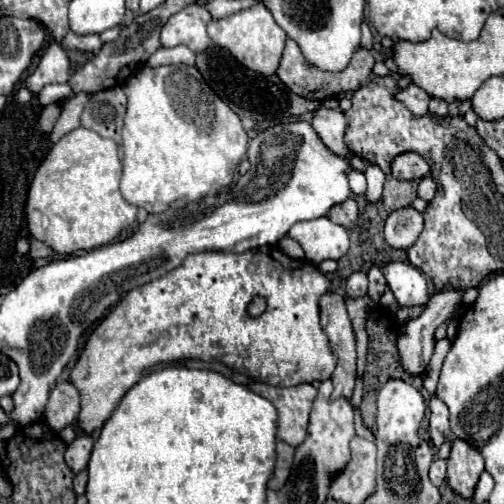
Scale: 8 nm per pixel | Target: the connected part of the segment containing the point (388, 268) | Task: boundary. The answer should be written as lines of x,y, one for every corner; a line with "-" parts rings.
386,261
382,265
382,273
384,273
384,279
386,279
390,291
394,293
394,297
400,305
404,305
404,307
426,305
430,301
428,287
426,287
422,273
416,267
412,267
410,263

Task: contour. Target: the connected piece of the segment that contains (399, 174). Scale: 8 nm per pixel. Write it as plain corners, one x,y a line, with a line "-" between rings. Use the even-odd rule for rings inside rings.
402,153
392,163
392,175
402,181
418,181
430,175
430,165
418,153

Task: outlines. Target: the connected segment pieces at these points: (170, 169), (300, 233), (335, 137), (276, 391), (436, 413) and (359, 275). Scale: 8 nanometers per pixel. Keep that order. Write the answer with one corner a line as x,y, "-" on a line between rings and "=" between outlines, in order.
144,65
128,77
124,83
128,97
124,115
124,175
120,191
126,201
136,207
144,207
148,213
162,213
170,207
184,207
198,201
202,195
218,193
234,181
234,169
246,157
248,135
240,123
240,117
210,89
202,73
194,65
=
318,217
312,221
296,223
288,235
296,239
306,259
314,265
322,263
324,259
340,259
348,253
348,231
342,225
332,223
328,217
=
320,105
314,111
314,119
312,119
312,127
318,133
318,137
324,141
324,145
336,153
336,155
344,155
344,157
352,157
348,153
348,147
344,143
344,131
348,127
348,121
344,117
342,111
334,111
328,109
324,105
=
254,383
250,385
250,389
266,397
276,407
278,439
298,447
306,437
312,403
316,399
316,389
308,383
296,387
272,387
266,383
=
434,393
430,395
430,437
434,447
439,447
452,435
448,425
448,407
446,403
=
354,271
346,281
346,293
350,297
362,297
368,289
368,277
364,271

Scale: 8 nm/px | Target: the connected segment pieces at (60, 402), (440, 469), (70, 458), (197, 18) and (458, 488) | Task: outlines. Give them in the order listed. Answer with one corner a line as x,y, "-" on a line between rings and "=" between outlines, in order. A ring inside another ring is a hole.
70,381
56,383
56,387
50,391
46,409
44,409
44,421
52,425
52,429
62,431
66,425
74,423
80,413
80,393
=
436,459
432,465
430,465
430,481
440,487
446,479
446,461
444,459
=
86,433
78,435
78,437
68,445
68,449
66,449
66,461
68,461
68,467
70,467
74,473
82,471
82,469
88,465
88,459
90,459
90,453
92,453
92,445
94,445
94,441
92,441
92,437
86,435
=
192,3
166,21
160,41
164,47
186,45
194,53
200,53
210,47
210,37
206,33
206,25
210,19
212,17
204,5
=
454,439
448,457
448,485
462,497
470,497
482,471
484,457
464,439

